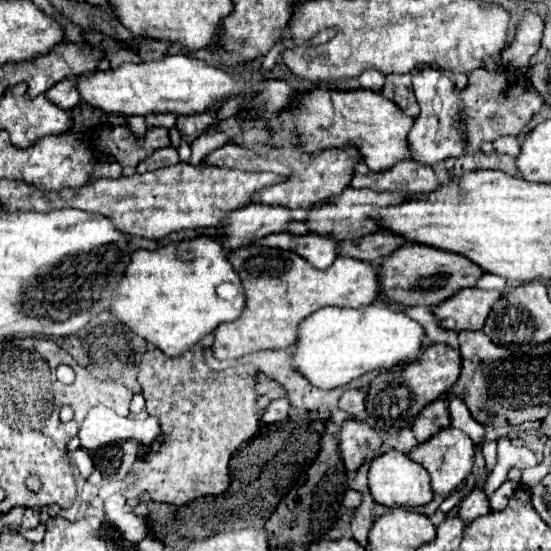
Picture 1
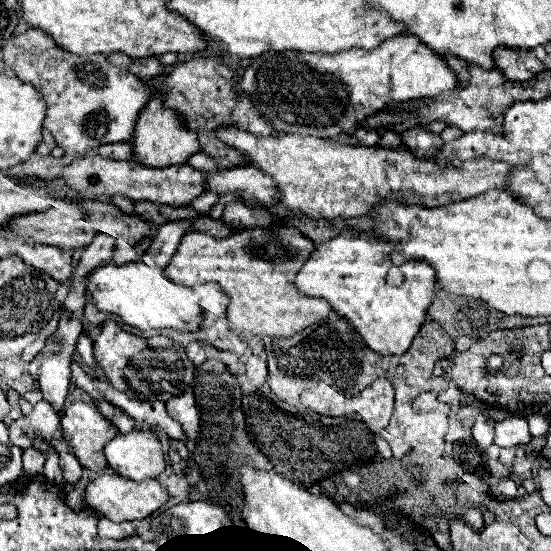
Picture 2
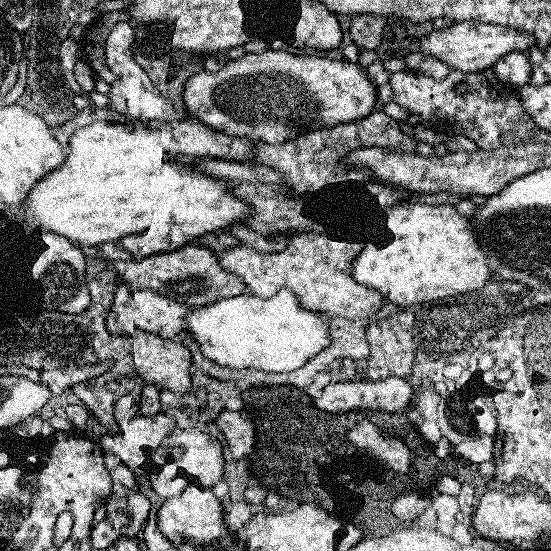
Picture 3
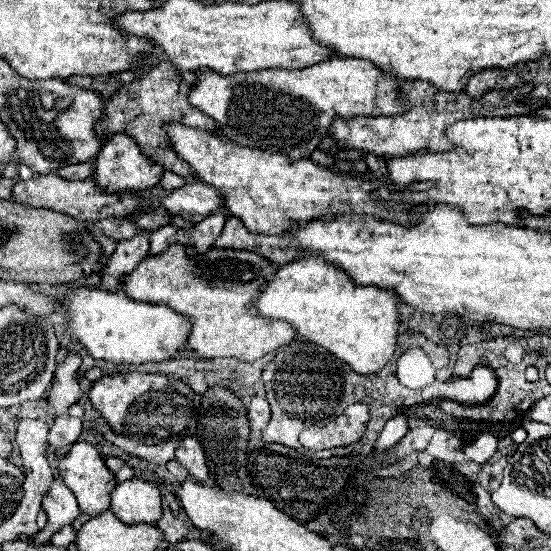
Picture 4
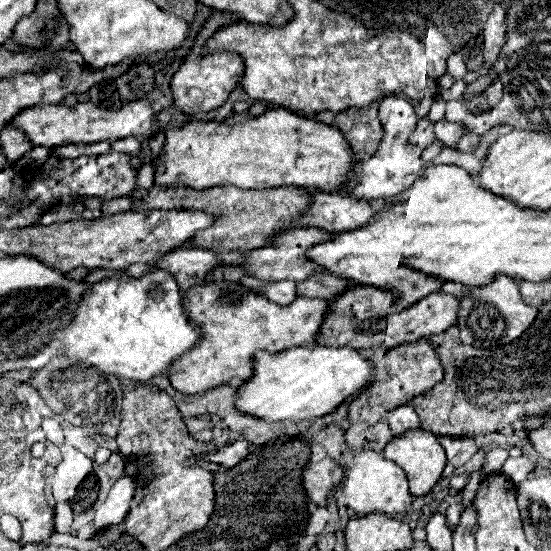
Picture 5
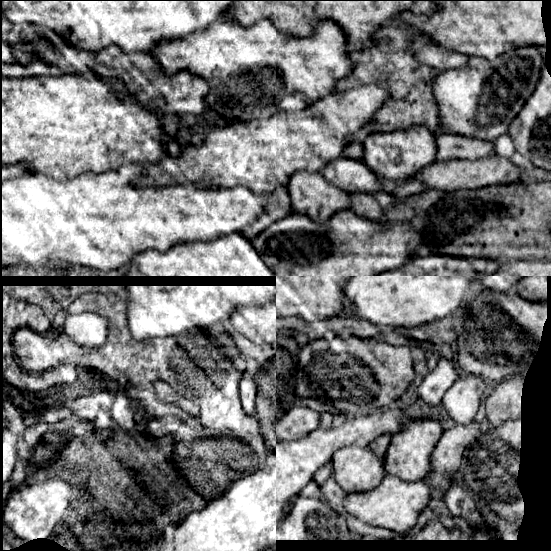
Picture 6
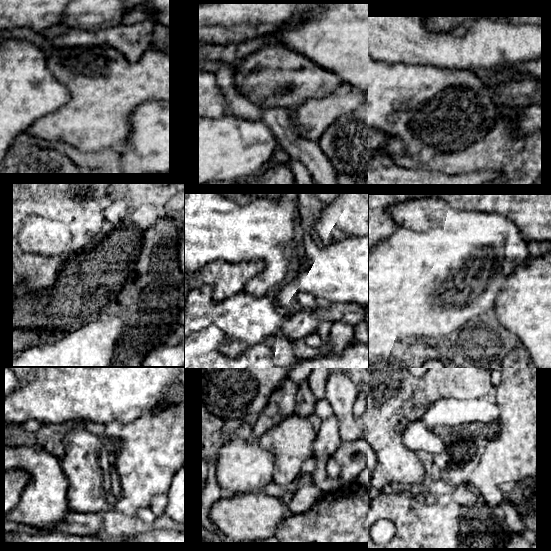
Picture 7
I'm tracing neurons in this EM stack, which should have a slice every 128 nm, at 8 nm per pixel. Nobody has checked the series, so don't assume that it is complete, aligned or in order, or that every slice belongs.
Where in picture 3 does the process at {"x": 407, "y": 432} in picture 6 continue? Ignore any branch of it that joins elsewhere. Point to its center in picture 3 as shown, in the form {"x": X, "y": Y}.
{"x": 134, "y": 441}

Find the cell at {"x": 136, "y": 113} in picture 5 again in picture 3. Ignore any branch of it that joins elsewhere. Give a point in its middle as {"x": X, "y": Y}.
{"x": 469, "y": 46}

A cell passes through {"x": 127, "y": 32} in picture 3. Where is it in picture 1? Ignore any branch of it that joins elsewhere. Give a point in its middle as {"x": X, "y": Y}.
{"x": 453, "y": 123}

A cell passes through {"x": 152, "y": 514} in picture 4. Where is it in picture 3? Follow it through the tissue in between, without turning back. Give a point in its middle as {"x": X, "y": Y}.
{"x": 188, "y": 457}

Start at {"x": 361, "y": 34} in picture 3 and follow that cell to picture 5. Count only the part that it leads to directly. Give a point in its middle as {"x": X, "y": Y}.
{"x": 139, "y": 82}

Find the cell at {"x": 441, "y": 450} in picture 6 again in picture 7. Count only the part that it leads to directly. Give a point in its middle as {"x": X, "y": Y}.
{"x": 304, "y": 499}

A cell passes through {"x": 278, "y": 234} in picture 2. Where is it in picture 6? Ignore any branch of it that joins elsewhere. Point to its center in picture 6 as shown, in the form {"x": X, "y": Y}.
{"x": 316, "y": 266}

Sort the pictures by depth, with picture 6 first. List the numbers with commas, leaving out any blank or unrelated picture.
6, 4, 2, 7, 1, 5, 3

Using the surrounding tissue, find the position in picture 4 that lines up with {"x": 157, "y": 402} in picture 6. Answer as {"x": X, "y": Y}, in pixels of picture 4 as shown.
{"x": 351, "y": 428}

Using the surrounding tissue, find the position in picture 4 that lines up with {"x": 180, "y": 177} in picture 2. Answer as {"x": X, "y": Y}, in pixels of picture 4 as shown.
{"x": 156, "y": 198}

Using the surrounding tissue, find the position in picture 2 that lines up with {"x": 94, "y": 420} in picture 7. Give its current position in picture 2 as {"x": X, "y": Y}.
{"x": 123, "y": 50}

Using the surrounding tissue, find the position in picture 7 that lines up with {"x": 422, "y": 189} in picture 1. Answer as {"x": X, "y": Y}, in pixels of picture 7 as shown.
{"x": 64, "y": 537}

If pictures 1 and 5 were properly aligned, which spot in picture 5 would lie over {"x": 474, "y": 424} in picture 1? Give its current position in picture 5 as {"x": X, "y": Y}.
{"x": 451, "y": 430}

